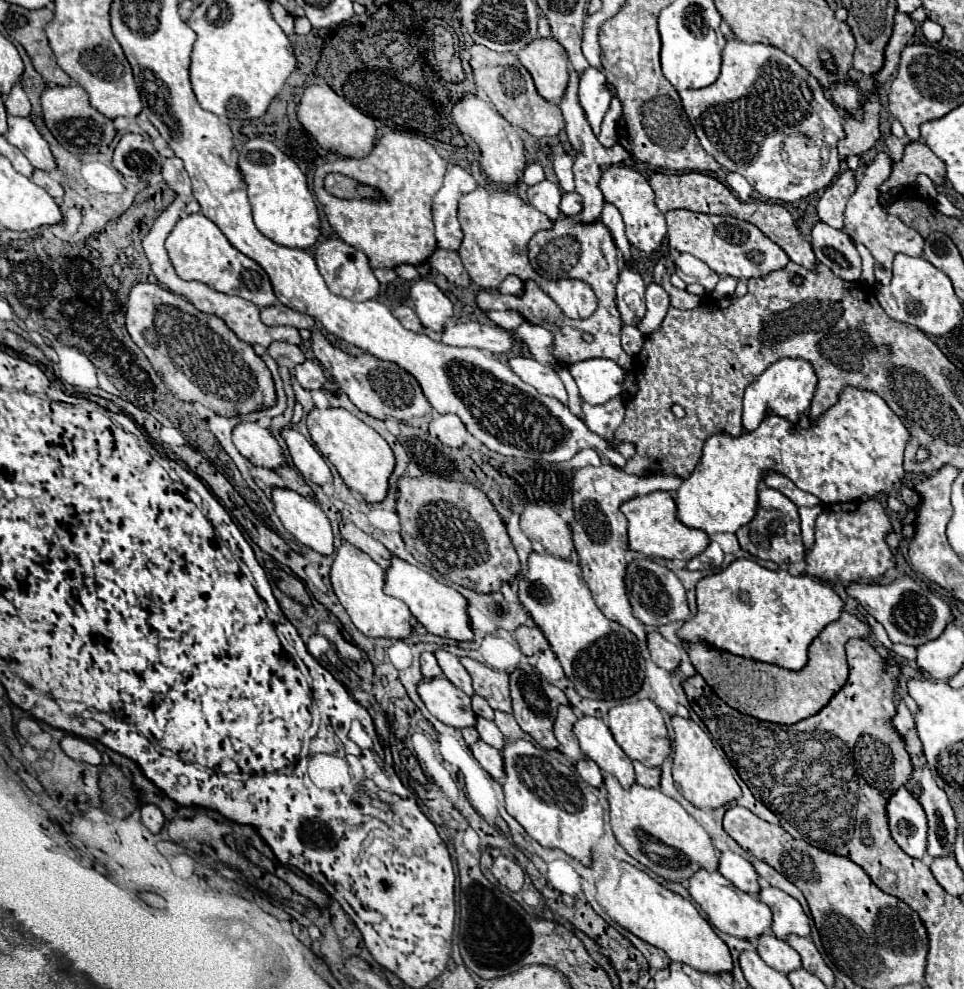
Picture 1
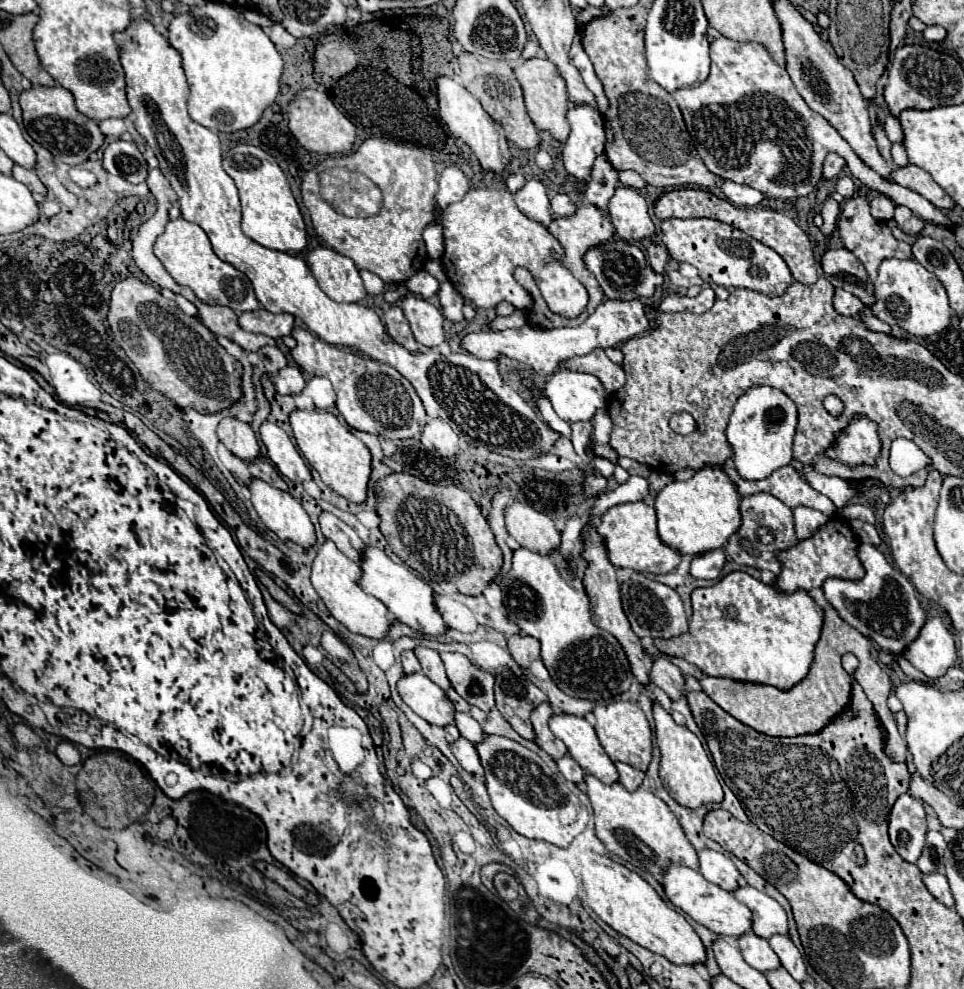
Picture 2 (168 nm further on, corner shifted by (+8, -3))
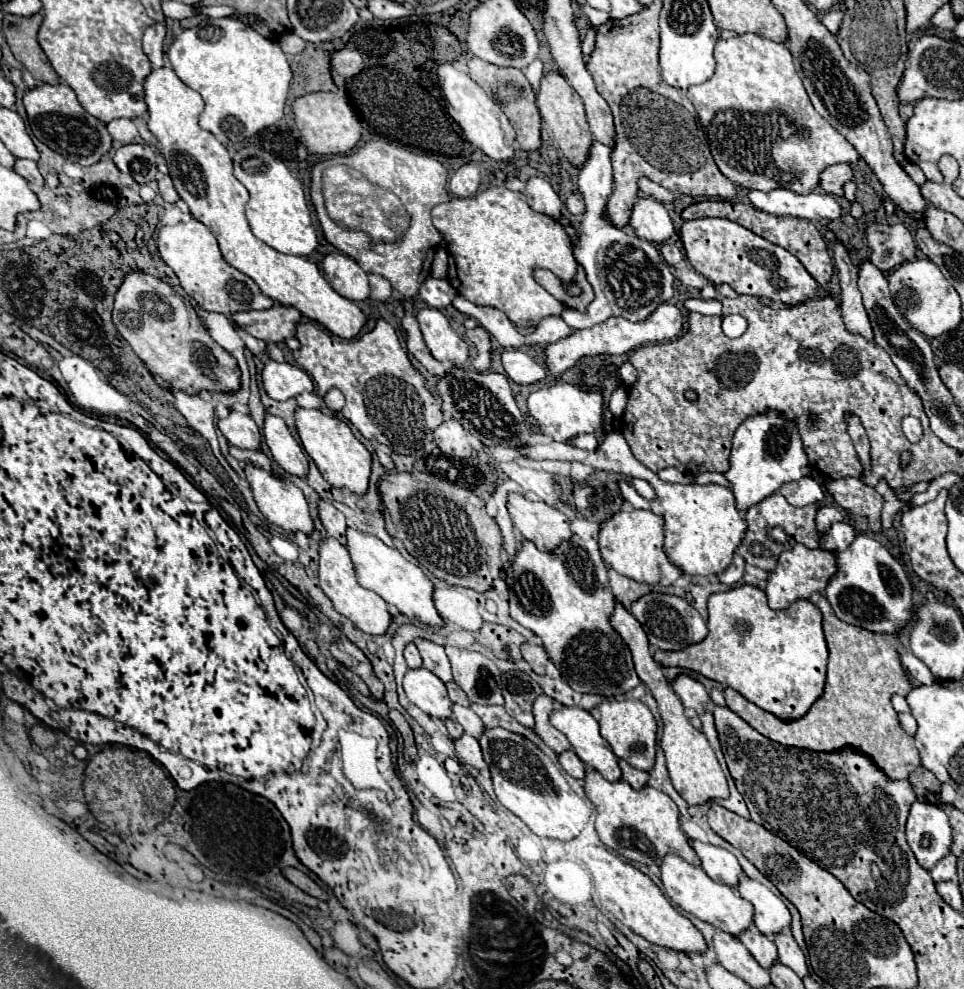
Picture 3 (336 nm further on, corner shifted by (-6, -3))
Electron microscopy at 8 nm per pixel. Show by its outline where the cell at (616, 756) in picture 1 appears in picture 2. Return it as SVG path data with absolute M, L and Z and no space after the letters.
M554 714L548 726L556 738L560 738L568 754L582 766L584 772L596 776L604 784L618 782L618 772L614 762L608 758L594 728L582 718L572 714Z

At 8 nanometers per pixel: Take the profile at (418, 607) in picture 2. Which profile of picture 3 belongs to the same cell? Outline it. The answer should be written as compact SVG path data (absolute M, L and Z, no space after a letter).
M348 528L346 538L348 538L348 552L352 556L360 586L376 592L388 604L394 604L402 614L406 614L412 620L418 620L432 628L444 626L444 620L436 612L436 606L432 600L434 584L428 580L428 576L416 564L408 562L396 548L386 546L380 538L372 536L372 534L364 534L364 532Z

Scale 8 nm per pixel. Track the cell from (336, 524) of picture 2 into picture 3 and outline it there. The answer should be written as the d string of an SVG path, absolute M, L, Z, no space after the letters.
M320 500L318 504L318 510L320 510L320 520L324 524L324 528L328 530L330 536L334 536L338 542L342 542L346 546L346 540L344 540L344 532L346 532L346 516L336 510L332 506L332 502L328 500Z

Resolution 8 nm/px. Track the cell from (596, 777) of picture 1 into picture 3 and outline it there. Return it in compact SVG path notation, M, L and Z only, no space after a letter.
M566 750L566 752L562 752L560 756L558 756L558 760L560 760L560 764L562 764L562 768L570 774L570 776L574 776L574 778L584 778L584 772L586 772L586 768L584 768L584 762L572 752L572 750Z

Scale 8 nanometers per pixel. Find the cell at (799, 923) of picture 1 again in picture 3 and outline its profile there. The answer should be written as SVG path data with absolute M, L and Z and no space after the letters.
M742 876L738 884L738 892L744 900L752 902L754 924L762 934L772 936L776 932L782 932L784 928L790 928L790 922L792 922L790 910L786 908L784 900L778 898L764 884L750 880L748 876Z

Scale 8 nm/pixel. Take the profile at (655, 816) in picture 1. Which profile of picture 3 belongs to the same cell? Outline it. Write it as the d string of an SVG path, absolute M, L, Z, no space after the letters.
M586 768L586 780L584 780L584 790L586 796L592 800L592 804L598 810L596 816L596 832L600 840L610 846L614 852L620 856L642 862L642 864L656 864L660 866L664 856L674 852L682 856L686 862L698 866L700 858L696 856L690 838L684 834L680 826L680 814L670 796L664 792L644 786L642 790L634 790L628 782L618 780L618 782L608 782L604 780L594 768Z

